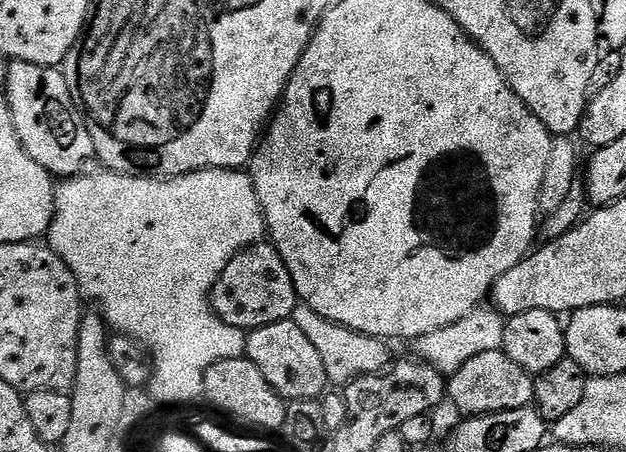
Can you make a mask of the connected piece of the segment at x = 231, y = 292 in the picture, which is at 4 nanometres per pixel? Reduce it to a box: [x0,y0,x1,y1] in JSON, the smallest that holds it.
[209,241,299,331]

